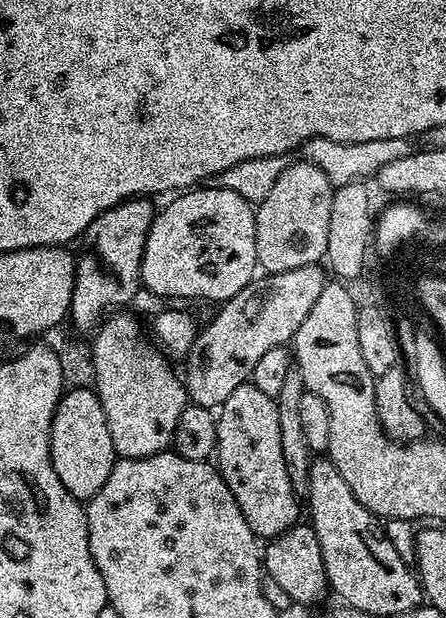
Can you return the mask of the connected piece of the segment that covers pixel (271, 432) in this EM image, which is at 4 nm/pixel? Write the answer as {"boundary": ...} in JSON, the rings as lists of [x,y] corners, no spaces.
{"boundary":[[[253,382],[241,384],[217,409],[216,467],[222,473],[244,522],[254,531],[255,537],[269,538],[284,534],[299,523],[300,496],[289,480],[280,444],[280,418],[275,397],[256,390]]]}

